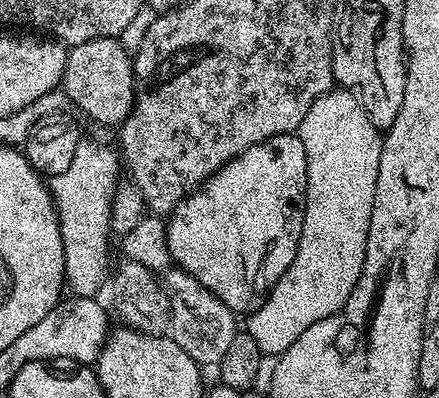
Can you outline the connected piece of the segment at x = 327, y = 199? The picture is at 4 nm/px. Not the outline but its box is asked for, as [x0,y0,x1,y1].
[245,88,383,355]

